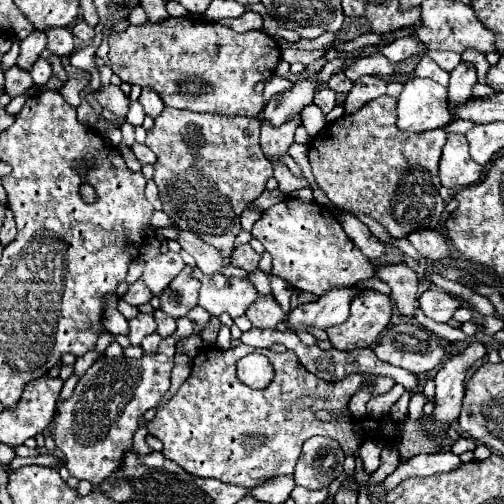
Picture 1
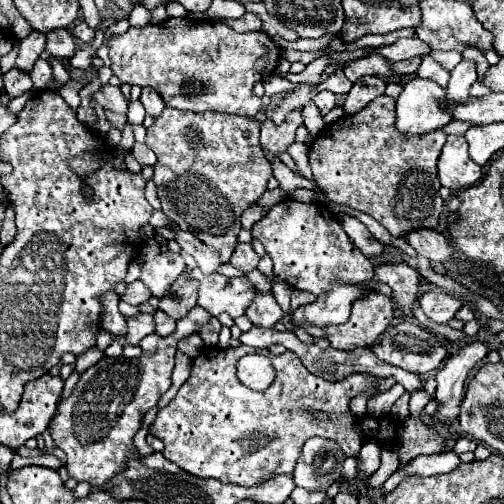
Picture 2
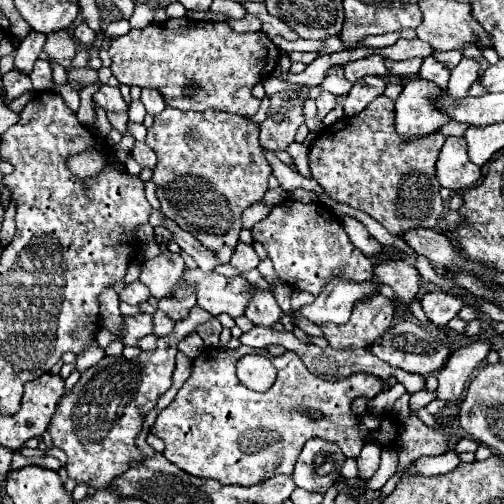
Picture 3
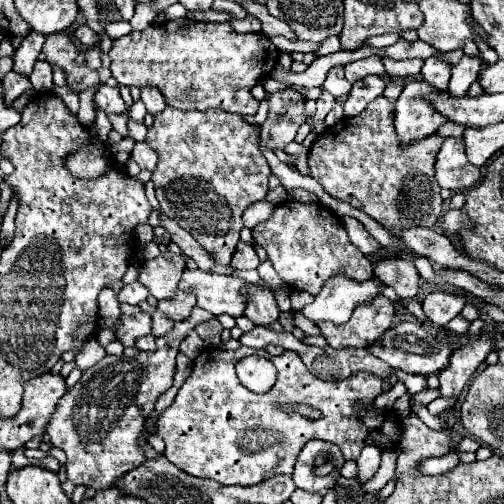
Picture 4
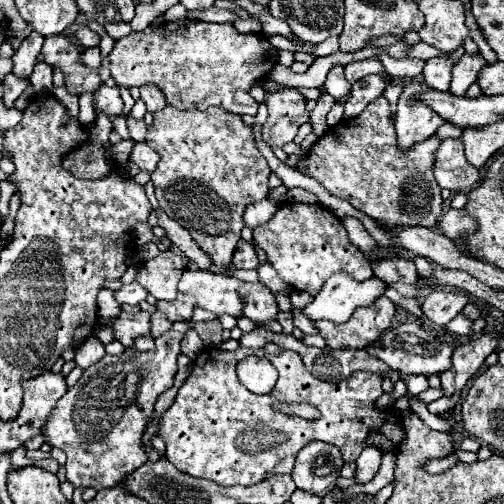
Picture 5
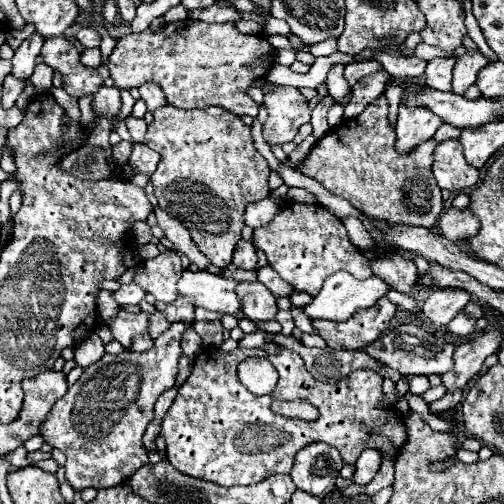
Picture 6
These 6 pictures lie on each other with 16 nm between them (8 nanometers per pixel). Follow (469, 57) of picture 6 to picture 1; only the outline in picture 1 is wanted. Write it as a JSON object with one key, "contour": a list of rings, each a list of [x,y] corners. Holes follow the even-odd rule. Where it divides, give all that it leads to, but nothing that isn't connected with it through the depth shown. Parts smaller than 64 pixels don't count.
{"contour":[[[460,62],[452,72],[450,72],[450,84],[448,84],[448,102],[452,104],[450,112],[452,118],[450,122],[456,120],[456,104],[464,104],[464,100],[470,98],[472,86],[476,84],[476,70],[464,62]]]}

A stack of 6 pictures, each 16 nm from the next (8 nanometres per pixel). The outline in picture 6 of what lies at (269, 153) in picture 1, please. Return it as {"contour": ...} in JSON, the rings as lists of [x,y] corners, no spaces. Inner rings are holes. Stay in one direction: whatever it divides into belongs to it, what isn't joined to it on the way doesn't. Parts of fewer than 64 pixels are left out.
{"contour":[[[262,86],[264,104],[268,108],[268,120],[264,122],[264,140],[270,146],[284,146],[292,142],[298,128],[310,120],[308,100],[300,94],[298,88],[274,88]]]}

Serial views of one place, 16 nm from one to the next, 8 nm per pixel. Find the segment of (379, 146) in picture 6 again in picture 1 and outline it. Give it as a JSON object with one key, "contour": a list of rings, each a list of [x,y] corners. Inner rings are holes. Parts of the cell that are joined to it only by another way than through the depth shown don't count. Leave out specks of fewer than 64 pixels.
{"contour":[[[380,96],[376,100],[370,100],[354,114],[344,114],[336,122],[328,124],[318,136],[310,140],[310,166],[316,176],[318,186],[326,192],[330,202],[346,212],[366,214],[380,222],[390,238],[406,238],[408,232],[414,232],[416,228],[438,228],[444,202],[438,194],[440,188],[440,176],[438,176],[438,162],[440,152],[446,142],[444,128],[436,128],[432,132],[422,132],[416,136],[408,136],[406,132],[400,132],[396,128],[396,98]]]}

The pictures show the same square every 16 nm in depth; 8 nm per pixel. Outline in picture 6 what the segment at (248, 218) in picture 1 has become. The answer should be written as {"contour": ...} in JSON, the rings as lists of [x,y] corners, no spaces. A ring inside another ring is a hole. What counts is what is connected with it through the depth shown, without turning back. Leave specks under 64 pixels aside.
{"contour":[[[264,198],[260,202],[248,204],[248,208],[244,212],[244,222],[250,228],[256,228],[260,224],[268,224],[268,220],[272,220],[272,216],[276,216],[278,210],[280,210],[280,202]]]}

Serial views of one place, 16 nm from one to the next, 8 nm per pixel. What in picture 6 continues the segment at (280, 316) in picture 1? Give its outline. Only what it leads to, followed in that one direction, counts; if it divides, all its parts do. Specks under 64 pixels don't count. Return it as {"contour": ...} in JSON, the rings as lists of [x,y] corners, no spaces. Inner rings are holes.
{"contour":[[[242,282],[240,288],[240,298],[244,300],[244,316],[254,320],[254,322],[268,322],[276,318],[278,306],[274,294],[260,282]]]}

